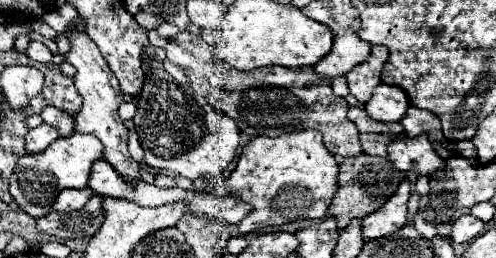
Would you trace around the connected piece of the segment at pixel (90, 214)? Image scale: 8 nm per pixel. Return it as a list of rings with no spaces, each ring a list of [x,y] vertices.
[[[94,195],[82,209],[74,213],[52,211],[46,217],[36,219],[38,231],[56,239],[90,239],[102,223],[102,197]]]

